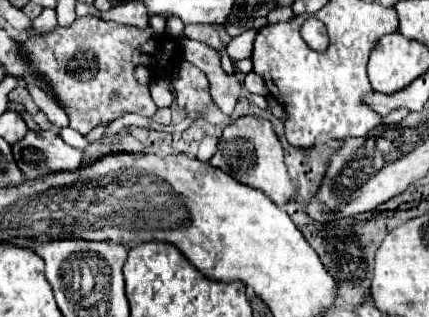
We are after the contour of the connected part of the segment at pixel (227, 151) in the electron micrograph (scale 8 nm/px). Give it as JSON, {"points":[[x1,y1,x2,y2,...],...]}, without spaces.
{"points":[[247,115,247,117,239,117,237,121,229,123,219,141,219,149,211,157,209,163,217,169,227,171,237,181,263,191,275,205,285,205,295,195,295,187,291,185,289,173,283,161,281,141,277,133,273,131,271,121,267,119]]}

